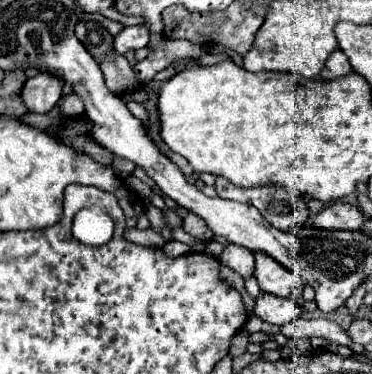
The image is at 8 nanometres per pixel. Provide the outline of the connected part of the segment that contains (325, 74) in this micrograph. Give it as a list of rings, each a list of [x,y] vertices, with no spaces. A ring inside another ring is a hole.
[[[335,50],[329,60],[325,62],[325,68],[321,70],[321,78],[323,80],[335,80],[335,78],[343,78],[343,76],[349,76],[353,72],[349,60],[345,58],[345,54],[341,50]]]

